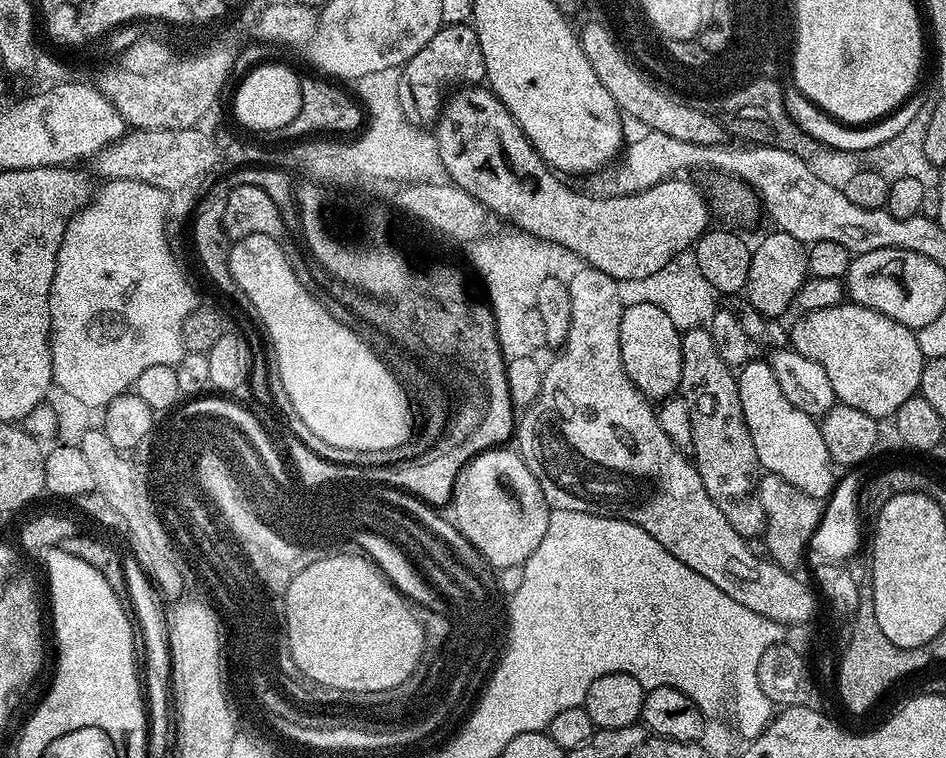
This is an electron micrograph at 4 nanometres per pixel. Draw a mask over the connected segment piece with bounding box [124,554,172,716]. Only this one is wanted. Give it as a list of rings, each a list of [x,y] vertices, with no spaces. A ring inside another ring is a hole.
[[[132,554],[126,556],[124,560],[124,588],[128,591],[129,601],[127,600],[127,603],[130,605],[130,612],[135,623],[138,625],[138,636],[142,641],[143,659],[144,656],[148,659],[146,708],[148,712],[156,708],[156,716],[170,716],[170,688],[164,684],[164,676],[170,680],[172,678],[172,659],[168,649],[168,616],[166,615],[166,608],[160,605],[161,593],[156,585],[152,583],[152,579],[144,573],[144,566],[140,565]]]

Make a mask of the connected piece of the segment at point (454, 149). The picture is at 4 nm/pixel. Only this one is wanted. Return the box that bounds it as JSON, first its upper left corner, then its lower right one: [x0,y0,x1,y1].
[434,86,710,280]

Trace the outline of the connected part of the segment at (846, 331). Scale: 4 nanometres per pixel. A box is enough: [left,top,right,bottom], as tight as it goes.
[790,302,926,418]

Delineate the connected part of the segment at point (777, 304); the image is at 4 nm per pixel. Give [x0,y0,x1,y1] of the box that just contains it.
[746,230,809,317]

